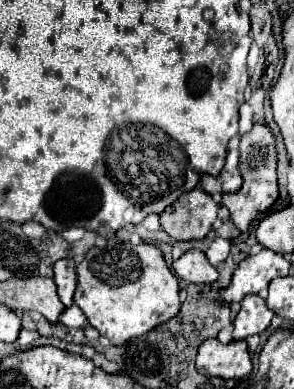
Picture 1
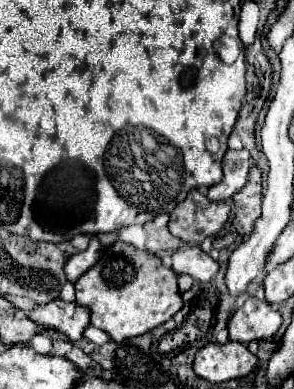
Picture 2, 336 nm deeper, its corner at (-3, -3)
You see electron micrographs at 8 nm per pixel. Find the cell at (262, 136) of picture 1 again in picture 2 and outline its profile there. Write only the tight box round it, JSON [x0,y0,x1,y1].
[234,165,262,237]

